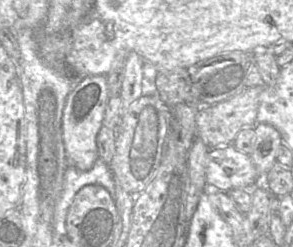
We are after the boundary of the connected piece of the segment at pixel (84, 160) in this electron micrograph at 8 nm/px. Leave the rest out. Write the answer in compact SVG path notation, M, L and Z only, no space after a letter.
M104 75L80 79L68 94L62 115L62 133L69 166L88 171L99 158L96 138L103 126L109 98L107 77Z

